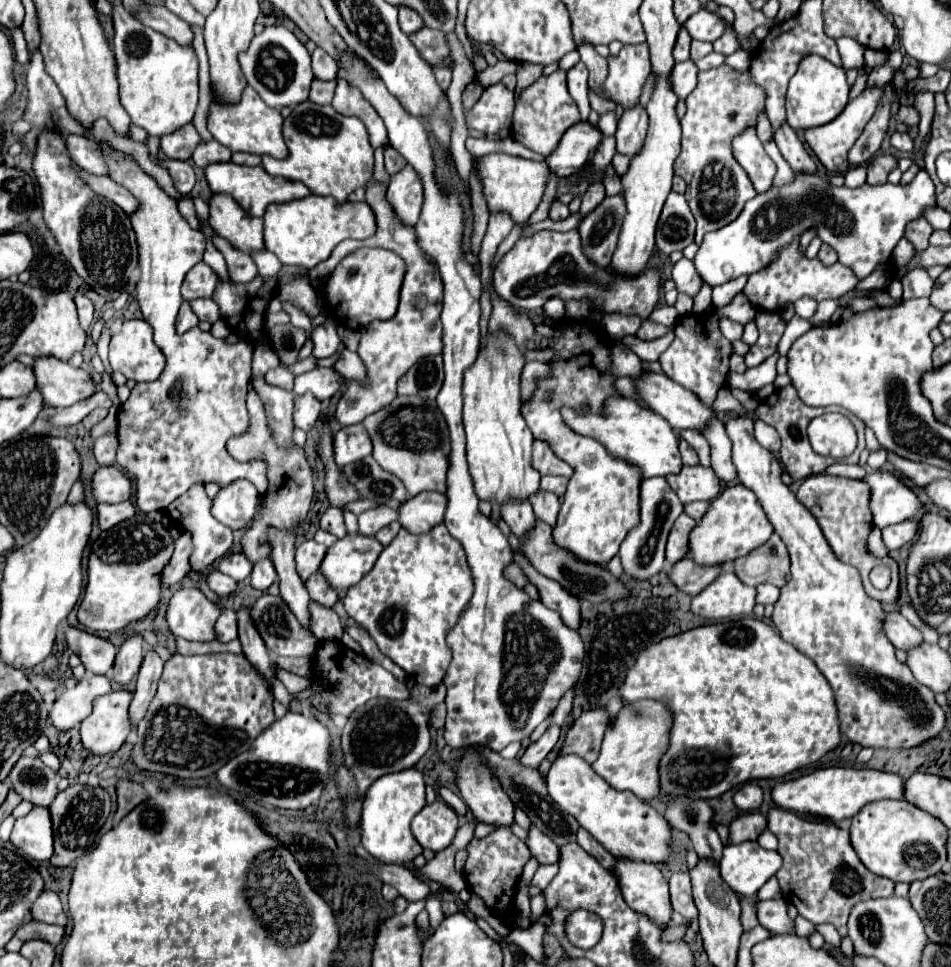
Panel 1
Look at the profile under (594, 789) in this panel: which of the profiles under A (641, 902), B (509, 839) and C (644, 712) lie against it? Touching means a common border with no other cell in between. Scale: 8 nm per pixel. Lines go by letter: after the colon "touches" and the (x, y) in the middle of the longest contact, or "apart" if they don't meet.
A: touches (636, 859)
B: apart
C: touches (618, 789)

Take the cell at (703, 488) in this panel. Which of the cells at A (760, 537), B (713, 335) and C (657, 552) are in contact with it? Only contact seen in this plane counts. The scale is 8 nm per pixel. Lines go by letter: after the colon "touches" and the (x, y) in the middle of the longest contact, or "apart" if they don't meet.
A: touches (717, 494)
B: apart
C: touches (673, 490)

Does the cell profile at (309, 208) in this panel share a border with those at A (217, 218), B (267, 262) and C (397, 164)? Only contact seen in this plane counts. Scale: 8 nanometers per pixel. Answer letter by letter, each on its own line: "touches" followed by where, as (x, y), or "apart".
A: touches (262, 233)
B: touches (275, 255)
C: apart

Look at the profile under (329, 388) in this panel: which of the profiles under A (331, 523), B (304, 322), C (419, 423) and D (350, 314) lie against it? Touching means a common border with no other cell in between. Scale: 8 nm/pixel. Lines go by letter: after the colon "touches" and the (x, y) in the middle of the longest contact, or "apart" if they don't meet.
A: apart
B: apart
C: apart
D: apart

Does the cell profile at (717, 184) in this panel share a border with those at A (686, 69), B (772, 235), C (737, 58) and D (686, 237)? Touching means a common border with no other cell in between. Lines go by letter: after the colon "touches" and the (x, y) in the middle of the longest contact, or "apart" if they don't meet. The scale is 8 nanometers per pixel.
A: touches (694, 87)
B: touches (731, 222)
C: touches (735, 70)
D: touches (691, 211)

